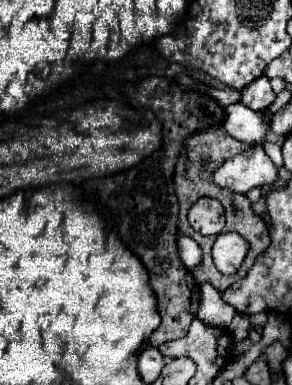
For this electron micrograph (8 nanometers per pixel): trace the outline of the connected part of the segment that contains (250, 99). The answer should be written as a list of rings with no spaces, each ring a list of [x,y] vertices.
[[[261,76],[257,78],[255,82],[251,82],[243,92],[241,92],[241,102],[255,110],[255,112],[263,112],[267,110],[275,100],[275,92],[271,90],[271,84],[269,84],[269,78],[267,76]]]

